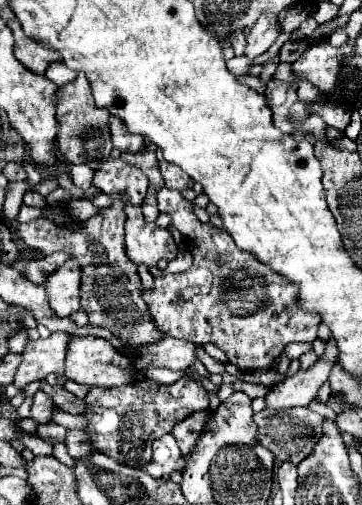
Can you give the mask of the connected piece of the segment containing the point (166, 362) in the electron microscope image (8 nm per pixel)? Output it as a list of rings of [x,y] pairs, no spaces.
[[[167,337],[167,341],[153,343],[143,347],[143,357],[131,357],[139,369],[145,367],[167,367],[173,371],[183,371],[195,361],[195,345],[189,341],[179,341],[175,337]]]

